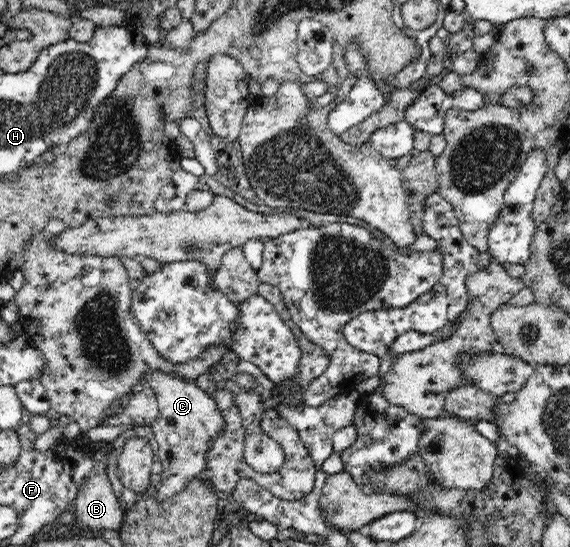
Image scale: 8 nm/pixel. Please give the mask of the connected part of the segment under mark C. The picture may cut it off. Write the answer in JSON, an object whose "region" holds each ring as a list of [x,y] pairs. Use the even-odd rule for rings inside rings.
{"region":[[[153,370],[141,377],[145,387],[153,388],[159,402],[159,418],[149,425],[152,439],[158,443],[158,455],[164,467],[163,480],[156,490],[157,501],[173,497],[194,478],[201,477],[206,471],[208,449],[214,437],[225,427],[219,408],[208,393],[197,387],[194,381],[187,382],[174,373]]]}

